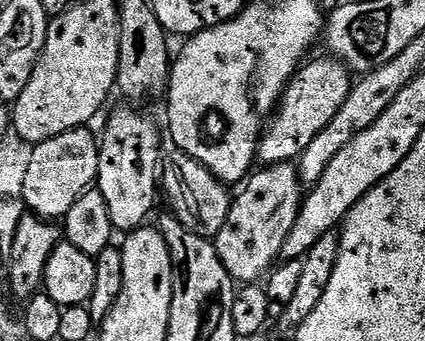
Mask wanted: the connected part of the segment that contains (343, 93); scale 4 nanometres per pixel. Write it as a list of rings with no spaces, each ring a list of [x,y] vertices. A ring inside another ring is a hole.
[[[323,55],[317,61],[301,64],[291,81],[284,88],[279,102],[260,134],[258,157],[264,165],[292,163],[310,147],[314,135],[318,135],[338,115],[338,107],[346,103],[354,84],[353,74],[343,61]]]

